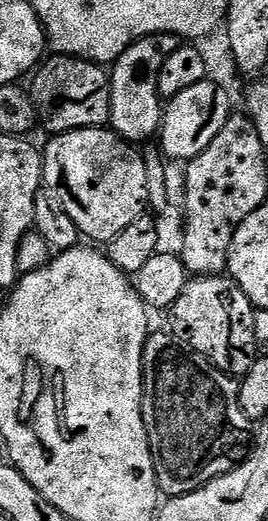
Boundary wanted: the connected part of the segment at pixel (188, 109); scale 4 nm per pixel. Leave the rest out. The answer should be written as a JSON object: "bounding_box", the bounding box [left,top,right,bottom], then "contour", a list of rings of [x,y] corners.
{"bounding_box":[161,80,233,162],"contour":[[[209,80],[197,82],[197,86],[189,86],[170,97],[163,113],[163,126],[161,129],[161,152],[168,161],[180,160],[186,162],[197,158],[217,134],[221,134],[221,126],[233,114],[233,105],[229,100],[229,94],[221,87],[214,85]]]}

